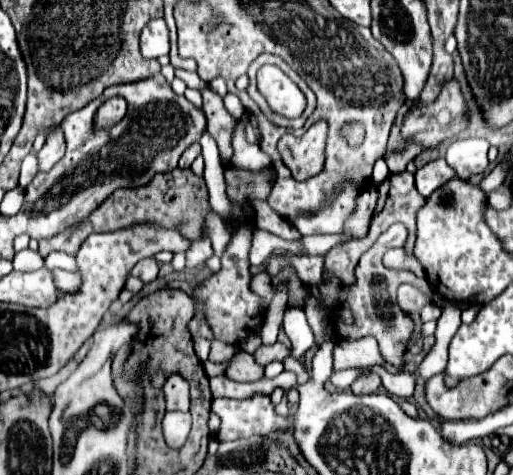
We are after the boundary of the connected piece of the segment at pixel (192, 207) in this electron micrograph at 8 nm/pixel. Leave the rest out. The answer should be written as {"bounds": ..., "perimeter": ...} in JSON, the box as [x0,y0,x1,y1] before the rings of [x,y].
{"bounds":[39,169,211,259],"perimeter":[[[173,169],[173,173],[157,175],[149,185],[137,189],[117,189],[97,211],[91,213],[91,219],[79,223],[75,231],[59,233],[51,239],[39,243],[39,255],[45,259],[51,251],[63,251],[75,255],[81,243],[91,233],[109,233],[117,229],[131,227],[135,223],[159,223],[165,229],[177,229],[187,239],[197,239],[201,227],[205,225],[205,215],[211,211],[209,193],[203,179],[195,177],[191,169]]]}

